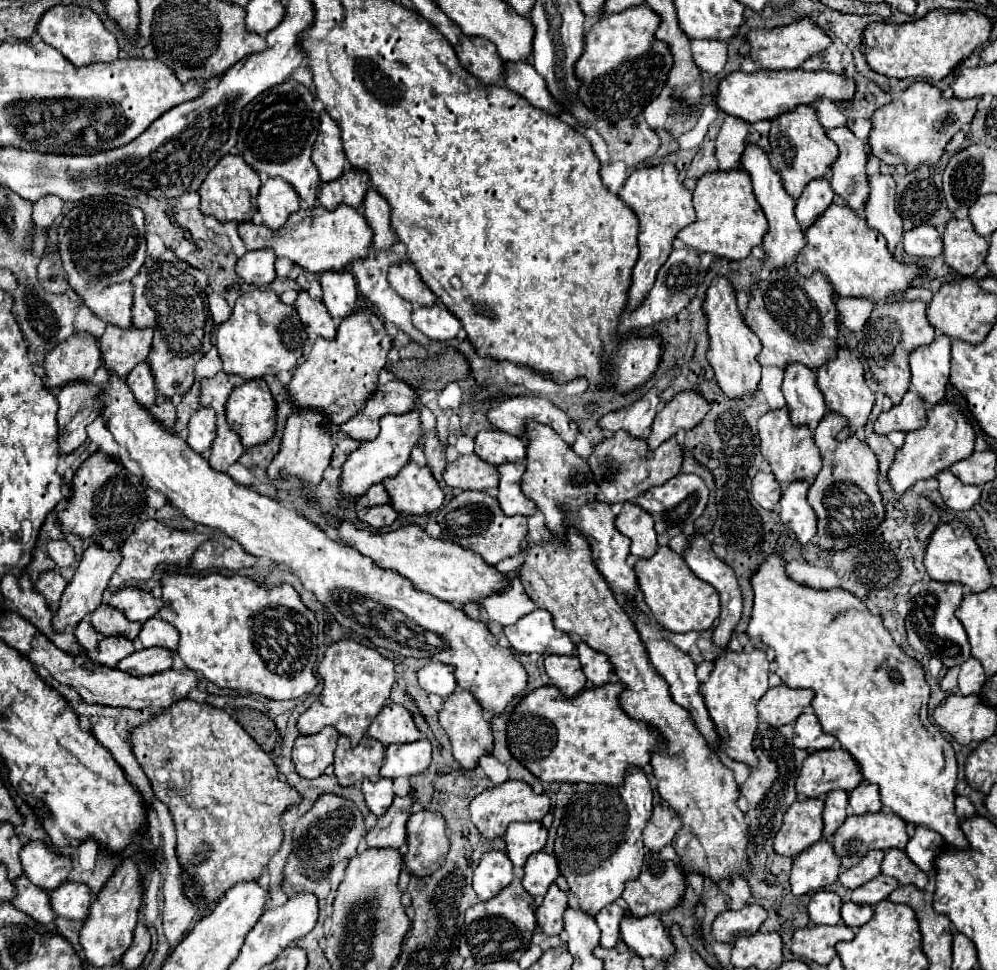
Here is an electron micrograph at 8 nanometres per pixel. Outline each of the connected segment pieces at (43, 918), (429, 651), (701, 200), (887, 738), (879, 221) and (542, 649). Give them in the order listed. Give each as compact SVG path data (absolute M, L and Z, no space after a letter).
M27 876L17 878L13 884L17 890L17 896L11 904L17 910L29 914L35 922L43 922L45 926L55 920L55 912L51 910L51 904L49 904L49 894L45 890L29 882Z
M109 374L109 382L103 384L101 404L107 428L115 440L127 448L129 456L139 462L149 486L163 492L189 520L227 534L239 542L245 552L257 558L265 556L277 564L289 566L305 590L311 590L341 626L369 638L377 648L451 664L457 684L469 690L489 714L503 712L505 706L525 690L525 668L509 648L499 644L485 622L471 620L451 602L413 590L407 578L373 566L371 558L337 544L305 516L213 470L185 440L171 434L143 406L133 402L133 394L129 394L123 378Z
M741 168L703 174L693 192L693 204L697 218L693 224L681 228L677 238L697 252L709 252L729 260L743 260L749 256L751 248L763 242L763 236L769 228L767 218L753 194L751 178Z
M779 554L763 560L763 564L751 576L751 586L755 592L755 604L751 622L747 626L747 636L759 638L765 646L775 650L777 676L785 680L785 684L791 688L811 688L815 692L813 710L821 728L827 734L833 734L857 760L863 778L879 786L883 806L891 808L903 820L915 824L915 834L905 848L907 856L921 870L933 872L933 858L943 848L943 840L961 850L969 848L969 842L959 828L959 818L953 804L957 782L955 752L951 744L943 740L943 736L933 740L919 720L919 710L927 698L923 666L895 644L891 632L883 626L881 616L871 614L857 596L841 588L815 590L791 580L785 574L785 560Z
M877 174L877 176L871 176L869 188L871 188L869 202L865 206L867 226L881 232L885 236L885 240L887 240L887 248L891 252L895 252L895 246L901 242L901 234L903 234L903 220L895 210L895 180L889 174Z
M537 608L503 632L511 648L521 654L575 654L575 644L569 634L553 626L549 610Z

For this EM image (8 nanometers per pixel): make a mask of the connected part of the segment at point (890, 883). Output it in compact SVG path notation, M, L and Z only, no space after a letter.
M879 874L871 882L867 882L865 886L859 886L857 890L853 890L851 900L857 904L871 904L873 906L873 904L885 900L897 888L899 888L899 882L895 878Z

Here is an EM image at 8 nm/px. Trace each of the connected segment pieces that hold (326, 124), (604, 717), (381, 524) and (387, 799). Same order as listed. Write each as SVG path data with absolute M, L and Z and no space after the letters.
M323 110L321 112L321 128L313 146L313 162L319 170L323 182L335 180L345 170L345 152L341 142L341 130L337 122Z
M609 682L565 698L553 684L531 690L515 708L507 722L509 752L539 780L545 782L585 782L611 784L623 782L627 766L649 764L651 750L661 744L659 734L645 722L629 718L617 698L621 682Z
M391 504L385 506L371 506L371 508L363 508L359 514L359 520L363 520L365 524L369 524L375 530L387 528L393 524L393 520L397 518L397 512L393 510Z
M381 778L377 782L363 780L361 790L365 794L365 804L375 816L383 816L387 812L387 808L391 806L391 802L395 798L391 786L393 786L393 780L389 780L389 778Z

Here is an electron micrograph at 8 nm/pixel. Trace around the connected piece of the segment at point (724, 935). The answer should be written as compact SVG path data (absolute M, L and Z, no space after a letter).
M745 906L741 910L725 910L713 922L713 936L717 942L735 942L739 934L753 934L767 920L763 906Z

